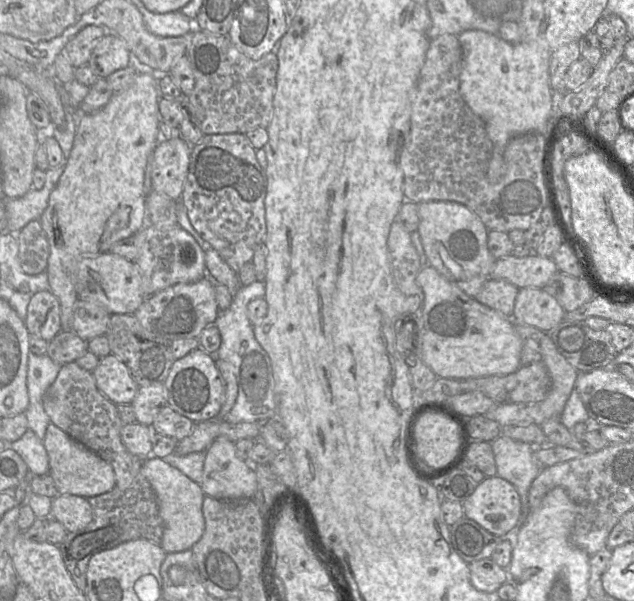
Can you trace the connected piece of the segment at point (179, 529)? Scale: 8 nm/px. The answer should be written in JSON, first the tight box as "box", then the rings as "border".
{"box":[141,456,205,553],"border":[[[149,456],[144,460],[141,473],[151,484],[164,523],[161,547],[168,553],[189,550],[199,541],[205,530],[202,504],[205,494],[200,484],[189,479],[185,474],[167,463],[162,458]]]}

